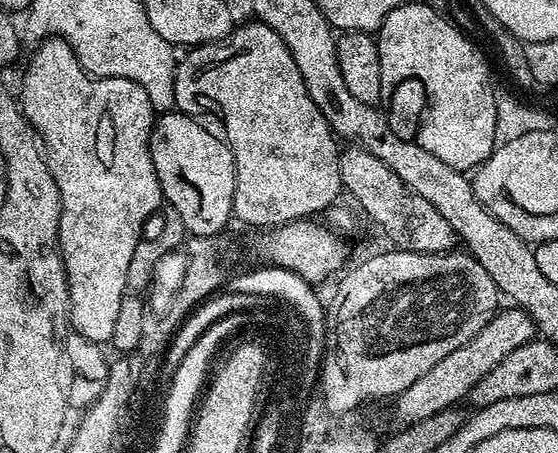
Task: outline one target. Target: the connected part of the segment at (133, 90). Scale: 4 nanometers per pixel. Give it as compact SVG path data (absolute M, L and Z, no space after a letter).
M59 36L42 41L36 48L39 49L31 56L31 65L23 76L23 89L18 89L17 99L25 118L43 141L47 165L61 198L59 250L69 286L70 327L94 344L103 346L111 339L117 310L128 291L127 275L133 250L144 235L147 219L155 211L156 215L164 203L151 157L151 128L157 113L149 102L149 94L145 94L137 82L116 76L91 75L83 69L69 42Z

